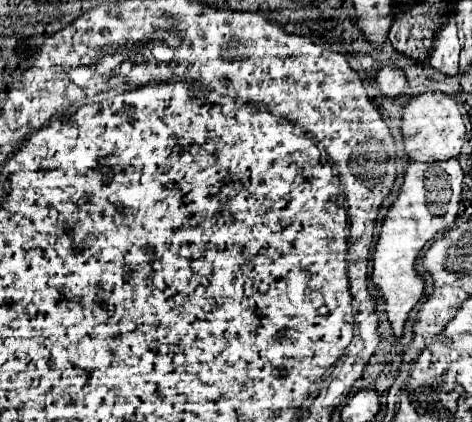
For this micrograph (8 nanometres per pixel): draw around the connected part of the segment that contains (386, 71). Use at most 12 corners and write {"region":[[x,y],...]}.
{"region":[[383,66],[377,72],[379,98],[413,98],[403,70]]}

